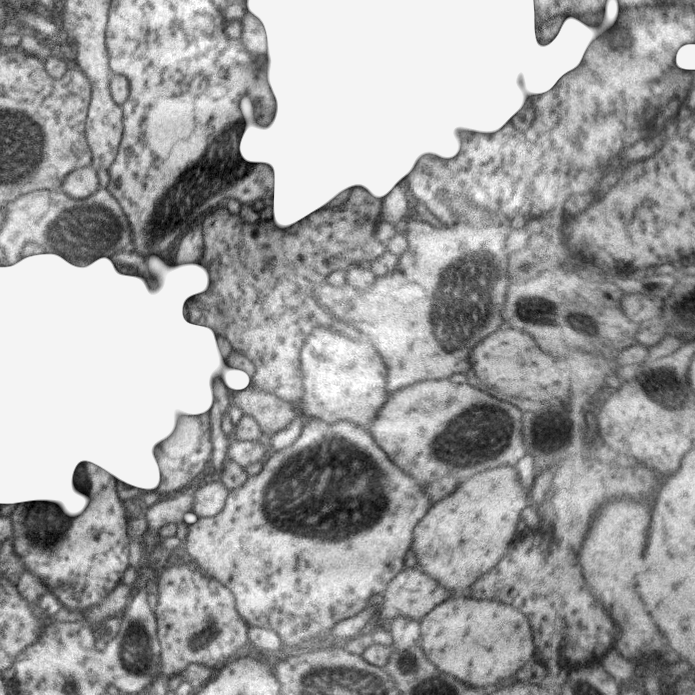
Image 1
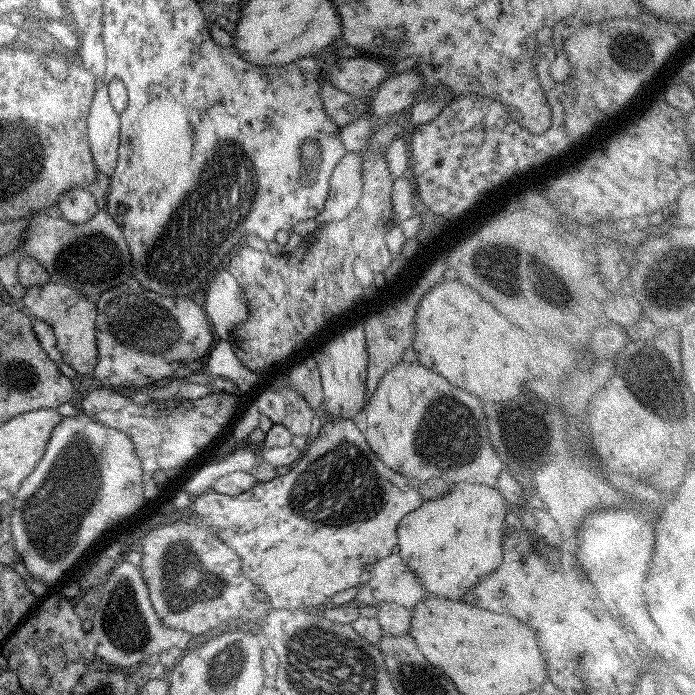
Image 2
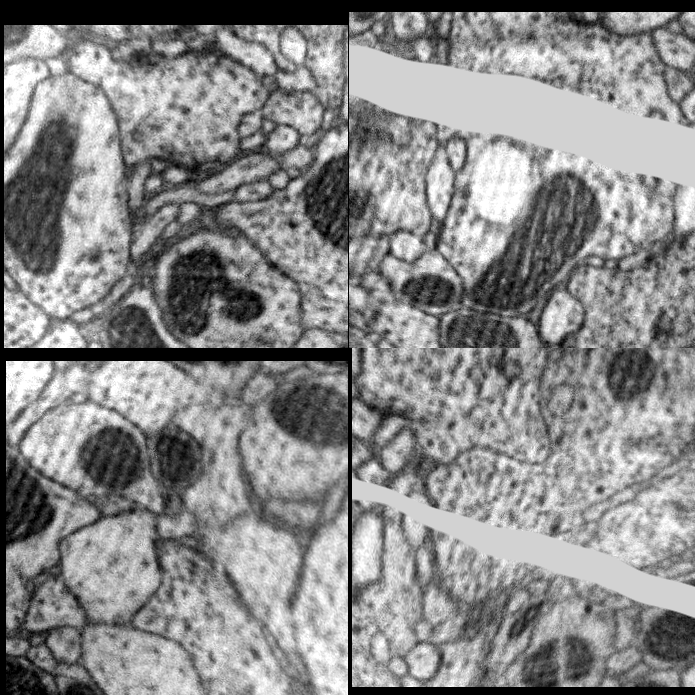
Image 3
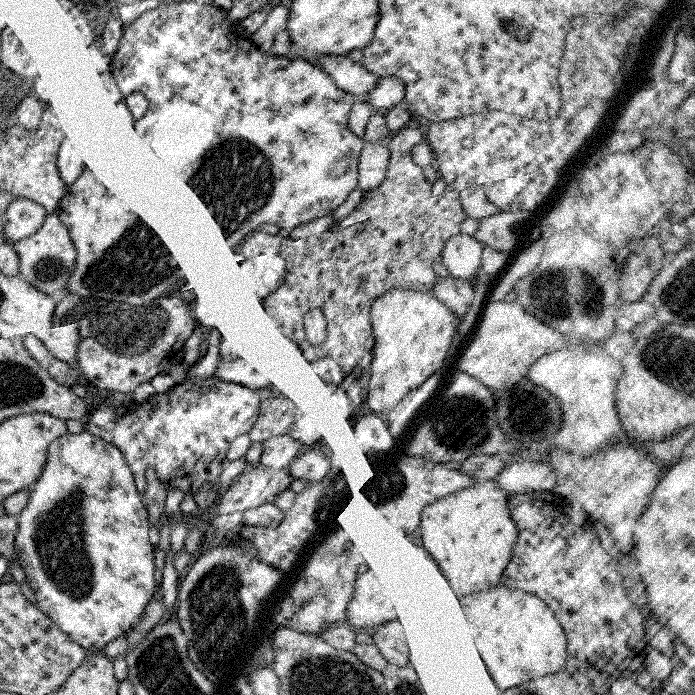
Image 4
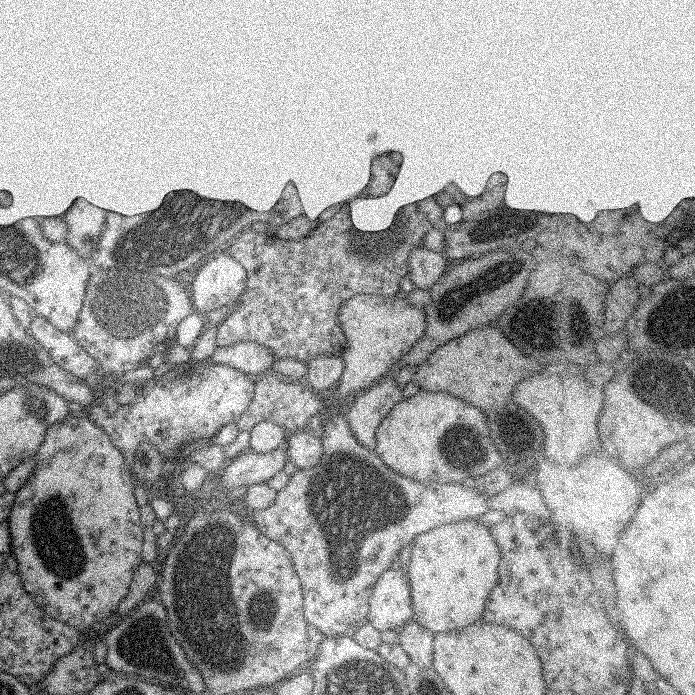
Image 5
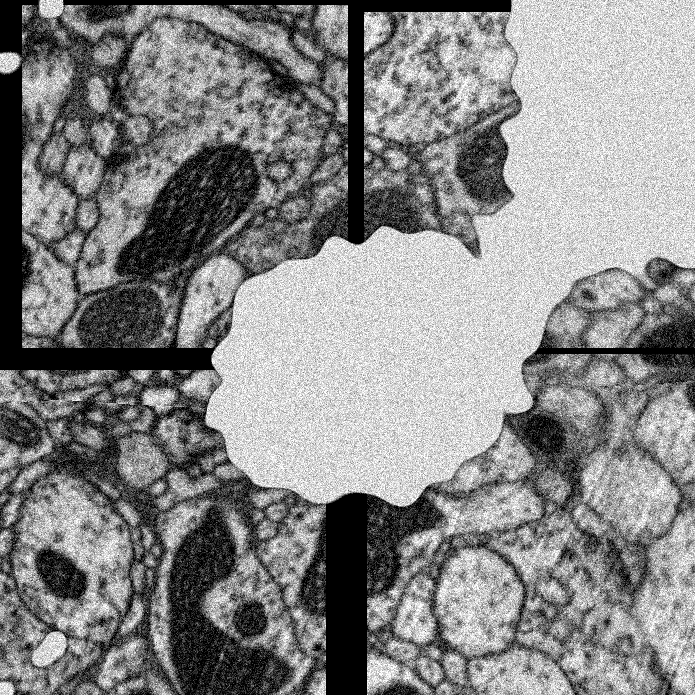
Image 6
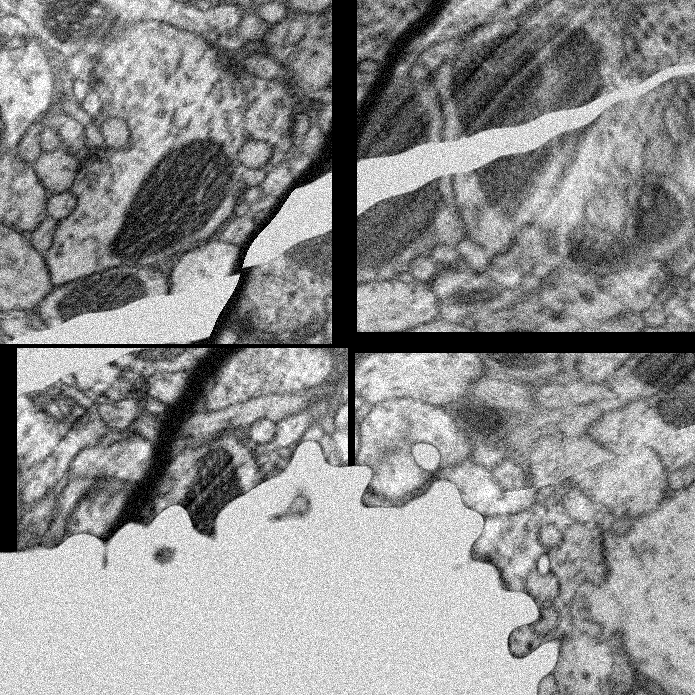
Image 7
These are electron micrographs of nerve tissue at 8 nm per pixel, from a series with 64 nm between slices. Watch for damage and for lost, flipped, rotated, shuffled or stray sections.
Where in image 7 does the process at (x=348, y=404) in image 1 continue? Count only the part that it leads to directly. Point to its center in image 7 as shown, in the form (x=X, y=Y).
(x=389, y=307)

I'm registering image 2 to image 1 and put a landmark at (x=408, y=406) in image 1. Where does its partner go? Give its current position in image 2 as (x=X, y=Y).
(x=387, y=399)

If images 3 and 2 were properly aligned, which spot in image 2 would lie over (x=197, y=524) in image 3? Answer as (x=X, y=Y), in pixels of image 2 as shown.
(x=547, y=504)

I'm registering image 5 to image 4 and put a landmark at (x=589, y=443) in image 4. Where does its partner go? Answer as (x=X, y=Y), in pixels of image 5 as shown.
(x=575, y=469)

